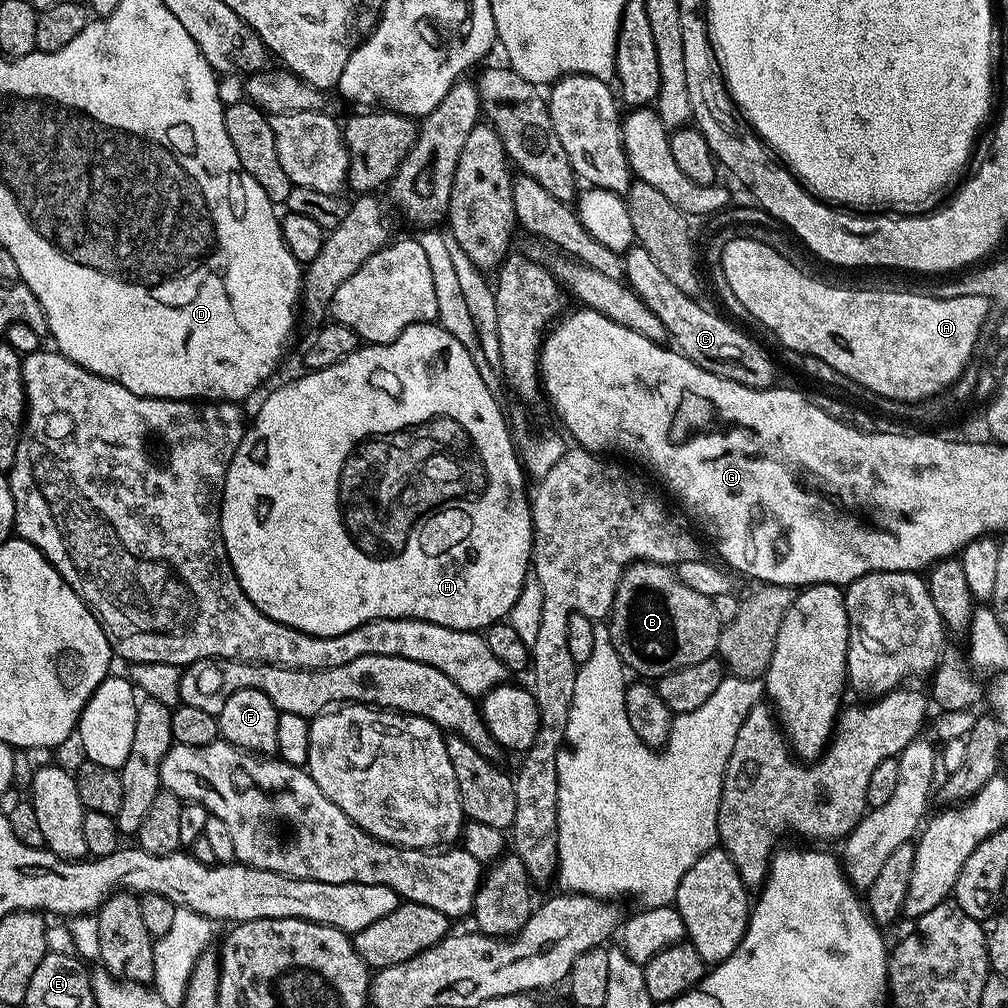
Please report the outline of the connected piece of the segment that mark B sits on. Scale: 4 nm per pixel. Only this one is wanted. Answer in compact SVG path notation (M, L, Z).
M638 560L625 568L614 594L612 610L606 617L606 634L611 638L614 650L618 650L620 661L625 669L632 671L633 668L640 678L659 678L715 657L721 627L718 614L714 614L712 597L698 594L698 590L686 586L686 582L678 579L669 565L655 564L649 560Z

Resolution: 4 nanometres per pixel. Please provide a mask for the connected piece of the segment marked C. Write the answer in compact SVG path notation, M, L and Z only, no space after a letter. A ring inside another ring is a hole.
M639 246L629 248L622 256L624 261L624 280L633 292L658 314L665 333L672 336L671 343L690 362L702 366L710 374L718 374L730 382L738 382L751 388L771 388L777 383L776 368L768 357L768 352L760 344L755 344L744 332L739 332L728 320L723 320L716 312L703 308L699 299L686 295L666 274L662 274L658 262L646 254ZM676 343L676 344L675 344Z

